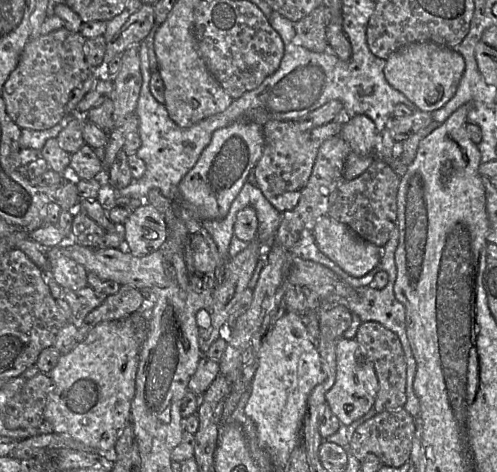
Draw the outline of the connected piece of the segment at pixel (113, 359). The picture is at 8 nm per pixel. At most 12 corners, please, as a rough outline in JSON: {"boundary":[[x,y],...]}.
{"boundary":[[142,312],[101,322],[49,373],[44,419],[113,453],[130,422]]}

